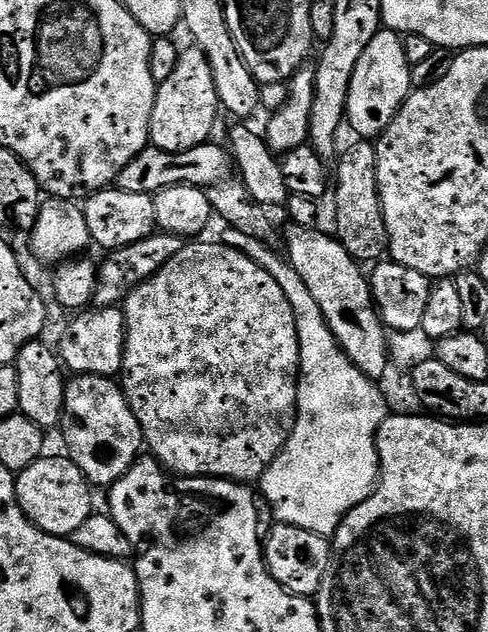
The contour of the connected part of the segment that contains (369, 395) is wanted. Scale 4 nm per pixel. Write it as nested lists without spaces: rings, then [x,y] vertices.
[[[227,227],[222,230],[222,244],[241,251],[256,261],[285,291],[289,307],[293,307],[295,330],[299,340],[299,399],[290,433],[283,450],[263,472],[261,497],[275,512],[274,520],[296,525],[305,531],[330,538],[350,509],[371,496],[379,479],[379,452],[375,436],[389,415],[378,384],[366,377],[345,355],[333,331],[321,315],[321,307],[313,299],[313,291],[305,287],[301,275],[282,252],[265,247],[253,235]]]

